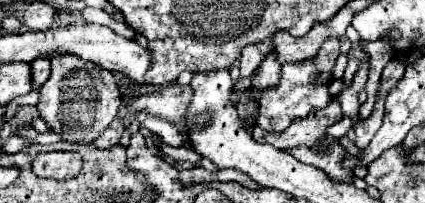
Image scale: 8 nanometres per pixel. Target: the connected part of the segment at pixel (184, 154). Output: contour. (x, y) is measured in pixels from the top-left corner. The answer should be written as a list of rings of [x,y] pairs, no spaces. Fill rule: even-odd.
[[[152,133],[153,144],[161,149],[167,156],[176,161],[190,161],[197,163],[201,160],[202,156],[197,154],[194,150],[185,147],[172,147],[164,143],[162,140],[158,142],[158,136]]]

